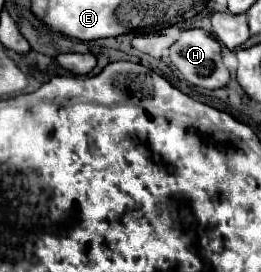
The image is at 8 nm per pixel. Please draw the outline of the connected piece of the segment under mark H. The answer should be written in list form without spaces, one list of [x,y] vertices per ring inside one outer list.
[[[203,29],[183,31],[169,47],[169,59],[197,87],[219,89],[229,81],[229,71],[221,63],[221,43]]]

